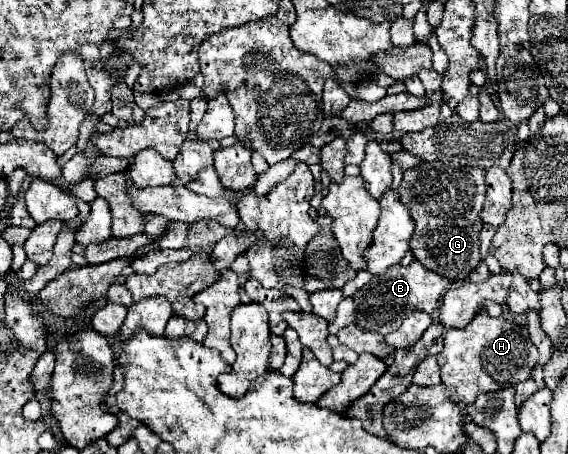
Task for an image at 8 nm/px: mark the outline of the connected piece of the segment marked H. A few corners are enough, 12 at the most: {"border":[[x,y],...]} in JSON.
{"border":[[478,312],[446,330],[438,364],[456,404],[528,380],[526,328]]}

